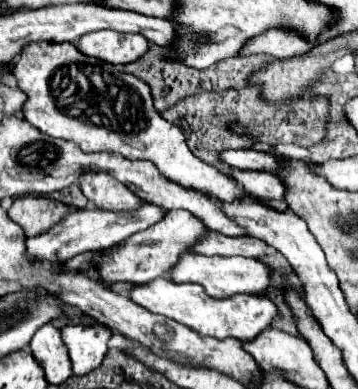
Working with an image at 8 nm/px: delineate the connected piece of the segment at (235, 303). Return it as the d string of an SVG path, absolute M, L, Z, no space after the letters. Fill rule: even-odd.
M164 276L154 278L146 284L136 284L130 290L130 300L146 308L152 314L162 314L166 318L172 318L196 330L200 336L214 336L214 338L252 340L264 328L268 328L270 322L278 316L274 302L266 296L238 294L238 296L228 296L228 298L212 298L198 284L174 284Z

